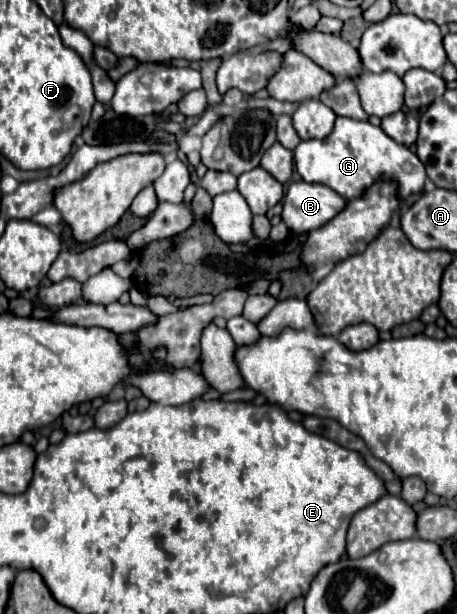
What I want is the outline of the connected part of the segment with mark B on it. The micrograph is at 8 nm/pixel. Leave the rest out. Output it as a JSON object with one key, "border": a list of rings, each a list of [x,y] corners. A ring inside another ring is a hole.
{"border":[[[290,184],[284,196],[282,220],[286,226],[296,232],[310,232],[326,226],[336,214],[346,208],[346,200],[324,184]]]}

